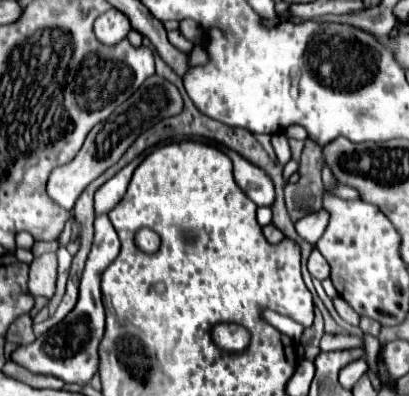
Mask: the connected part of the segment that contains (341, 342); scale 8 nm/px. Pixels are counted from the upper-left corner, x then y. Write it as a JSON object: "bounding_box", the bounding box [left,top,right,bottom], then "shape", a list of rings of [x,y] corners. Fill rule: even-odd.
{"bounding_box":[320,334,363,350],"shape":[[[323,334],[320,341],[320,350],[343,350],[343,348],[357,348],[363,340],[351,334]]]}

